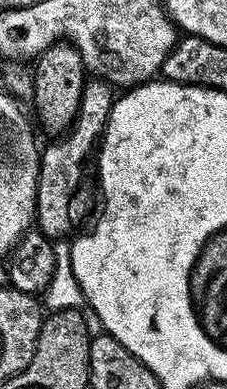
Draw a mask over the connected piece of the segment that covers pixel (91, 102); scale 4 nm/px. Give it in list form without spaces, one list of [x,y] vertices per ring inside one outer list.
[[[101,79],[87,80],[83,87],[83,94],[80,95],[79,110],[76,111],[74,122],[65,133],[51,140],[51,145],[47,149],[45,146],[41,150],[34,215],[37,232],[46,237],[69,238],[75,232],[74,224],[81,217],[88,216],[93,205],[95,208],[96,189],[92,184],[91,174],[90,177],[86,174],[86,160],[89,157],[91,160],[92,154],[101,142],[102,133],[106,130],[115,100],[115,86]]]

